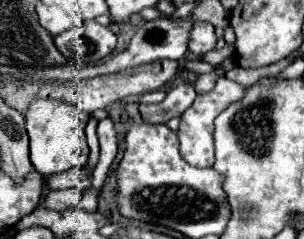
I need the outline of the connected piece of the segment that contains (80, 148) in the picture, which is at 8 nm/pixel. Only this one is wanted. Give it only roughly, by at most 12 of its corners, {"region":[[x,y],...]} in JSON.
{"region":[[39,99],[25,113],[41,175],[83,167],[87,115]]}

